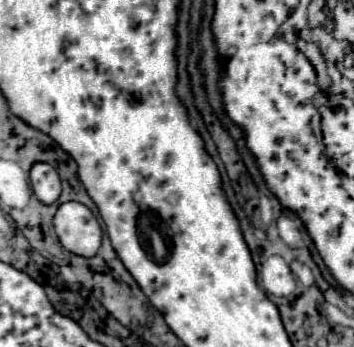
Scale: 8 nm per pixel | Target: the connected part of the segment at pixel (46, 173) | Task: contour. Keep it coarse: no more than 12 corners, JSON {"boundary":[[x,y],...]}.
{"boundary":[[47,163],[31,167],[31,187],[39,201],[53,203],[61,179]]}

